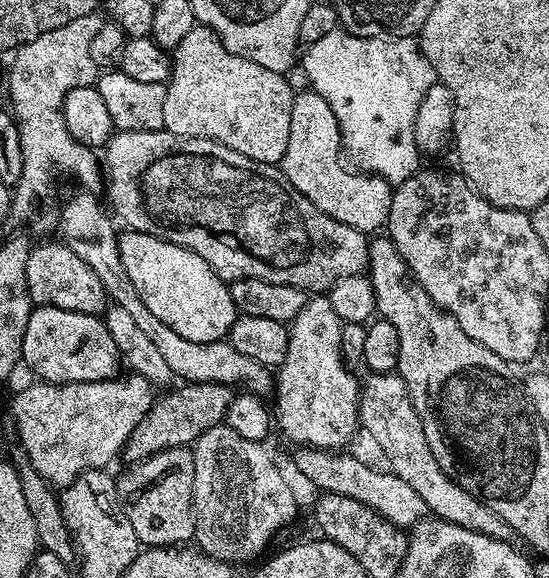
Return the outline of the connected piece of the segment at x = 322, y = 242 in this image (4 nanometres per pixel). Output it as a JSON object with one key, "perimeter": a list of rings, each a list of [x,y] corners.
{"perimeter":[[[164,129],[117,131],[114,137],[106,143],[104,153],[106,153],[106,158],[104,154],[104,191],[106,190],[107,196],[110,197],[108,206],[116,215],[117,221],[121,225],[123,222],[123,227],[139,230],[148,236],[156,236],[160,240],[171,242],[180,248],[188,248],[188,252],[196,252],[196,256],[200,256],[200,260],[208,263],[216,272],[216,276],[220,276],[227,284],[241,278],[259,278],[268,280],[272,284],[288,284],[297,290],[326,292],[329,291],[332,284],[336,284],[336,280],[344,280],[344,276],[361,274],[370,265],[370,245],[367,235],[361,234],[360,231],[348,224],[340,224],[340,220],[332,220],[332,216],[320,212],[320,208],[316,208],[316,204],[312,204],[312,200],[304,197],[286,179],[284,172],[277,165],[269,162],[257,162],[248,156],[240,156],[240,152],[207,138],[185,138],[169,134]]]}

